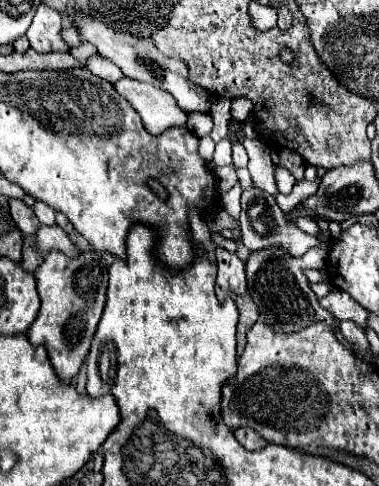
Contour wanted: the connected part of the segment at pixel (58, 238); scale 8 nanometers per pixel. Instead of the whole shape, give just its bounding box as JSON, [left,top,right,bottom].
[33,224,81,258]

